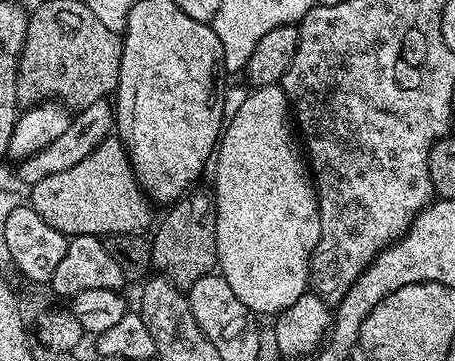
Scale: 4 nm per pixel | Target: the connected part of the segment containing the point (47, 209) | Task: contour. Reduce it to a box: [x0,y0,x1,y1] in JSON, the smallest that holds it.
[29,136,155,236]

